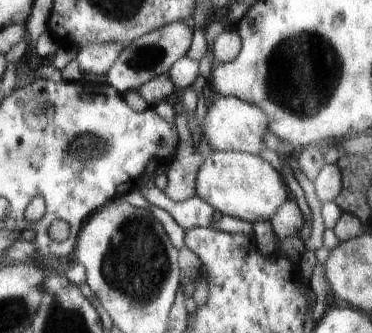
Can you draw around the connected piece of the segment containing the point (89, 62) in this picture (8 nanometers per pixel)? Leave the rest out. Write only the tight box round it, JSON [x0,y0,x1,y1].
[76,43,130,75]

